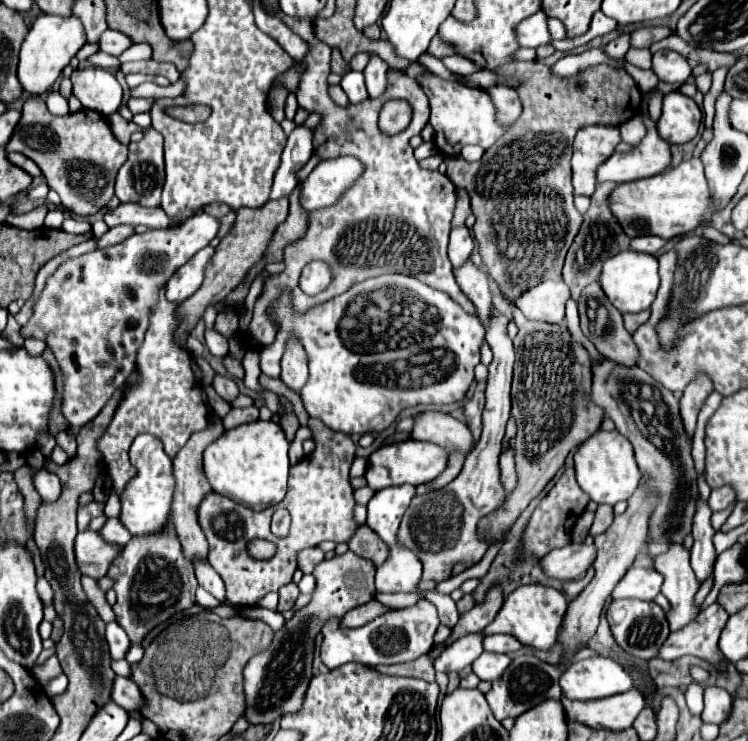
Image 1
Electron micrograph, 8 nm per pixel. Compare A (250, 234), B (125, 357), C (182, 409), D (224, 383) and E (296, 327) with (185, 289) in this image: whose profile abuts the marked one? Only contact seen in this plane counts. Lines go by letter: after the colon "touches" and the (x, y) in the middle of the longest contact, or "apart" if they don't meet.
A: touches (203, 279)
B: touches (186, 262)
C: touches (167, 297)
D: apart
E: apart

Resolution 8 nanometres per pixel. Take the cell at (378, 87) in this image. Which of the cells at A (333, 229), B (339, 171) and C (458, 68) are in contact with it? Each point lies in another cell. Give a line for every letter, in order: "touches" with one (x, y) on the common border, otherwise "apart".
A: touches (386, 87)
B: apart
C: apart

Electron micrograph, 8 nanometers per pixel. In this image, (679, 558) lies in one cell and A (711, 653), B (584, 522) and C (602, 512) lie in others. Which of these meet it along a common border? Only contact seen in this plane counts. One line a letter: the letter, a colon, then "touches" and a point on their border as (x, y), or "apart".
A: touches (688, 624)
B: apart
C: apart

